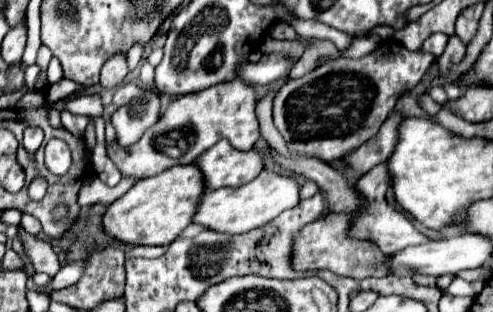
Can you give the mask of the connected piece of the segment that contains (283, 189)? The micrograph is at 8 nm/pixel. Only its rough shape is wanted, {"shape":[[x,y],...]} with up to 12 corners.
{"shape":[[294,175],[206,191],[192,223],[238,235],[300,203]]}

